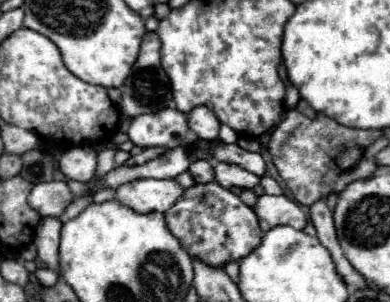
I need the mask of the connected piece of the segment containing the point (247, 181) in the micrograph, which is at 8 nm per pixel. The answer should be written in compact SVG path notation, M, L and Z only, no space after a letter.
M216 162L214 166L214 172L216 172L216 182L222 184L224 188L232 188L232 186L238 186L238 188L250 188L254 190L256 184L260 182L260 178L236 164L228 164L228 162Z

